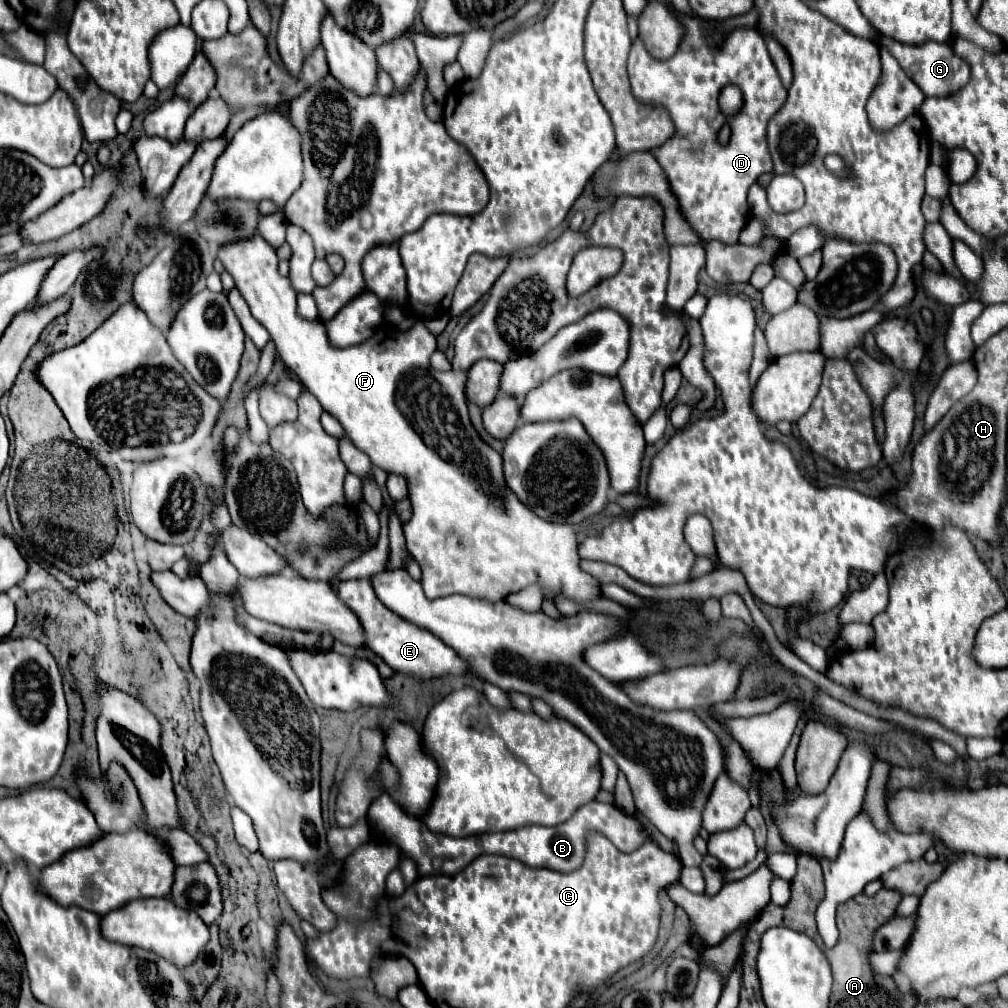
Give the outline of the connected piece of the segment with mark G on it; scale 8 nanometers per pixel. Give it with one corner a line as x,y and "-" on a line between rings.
881,36
879,44
889,48
889,52
901,64
905,74
921,88
921,92
925,92
925,96
949,96
959,88
963,88
971,76
967,60
961,60
945,42
939,44
929,40
921,46
907,46
907,44
897,44
897,40
889,40
889,36

